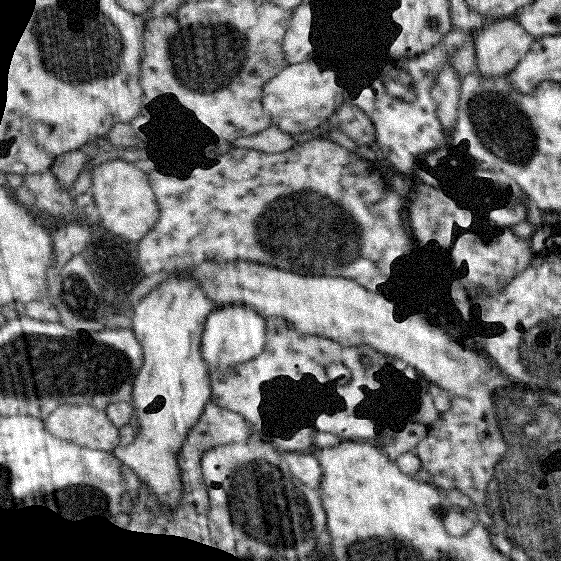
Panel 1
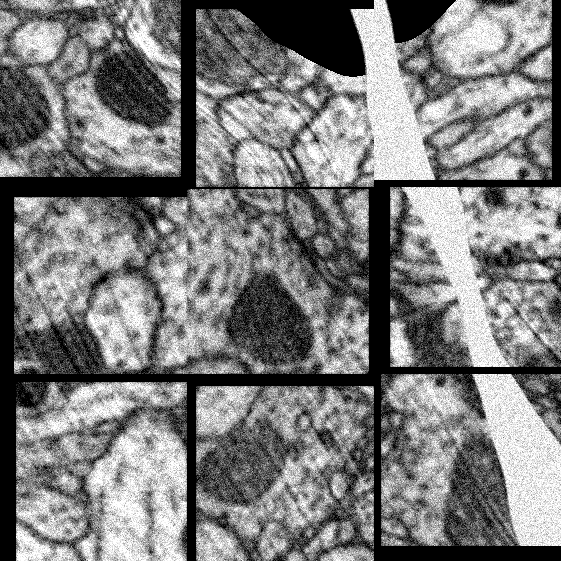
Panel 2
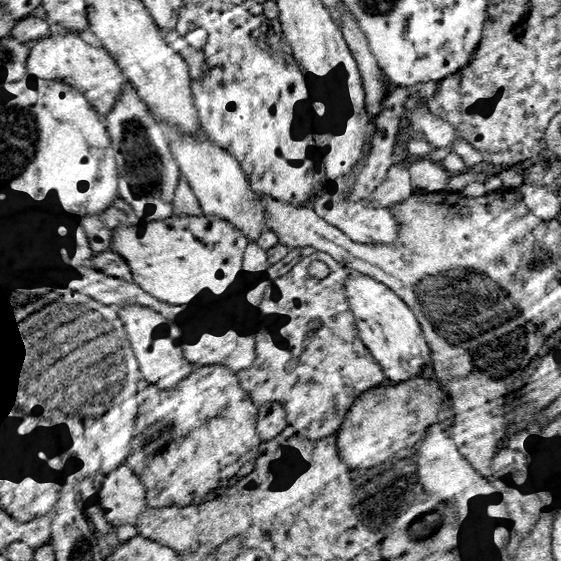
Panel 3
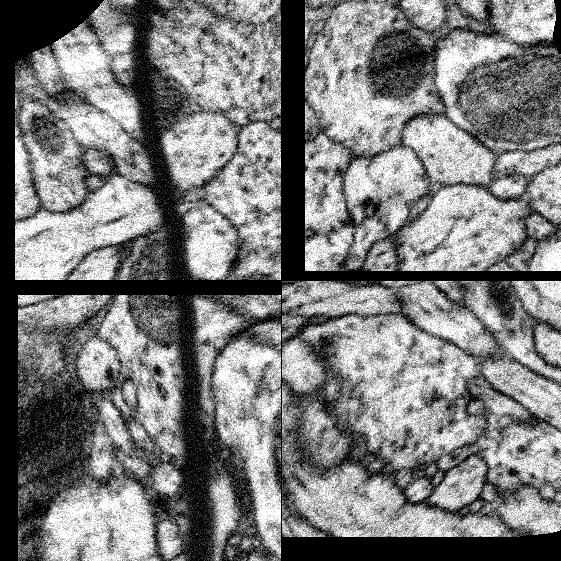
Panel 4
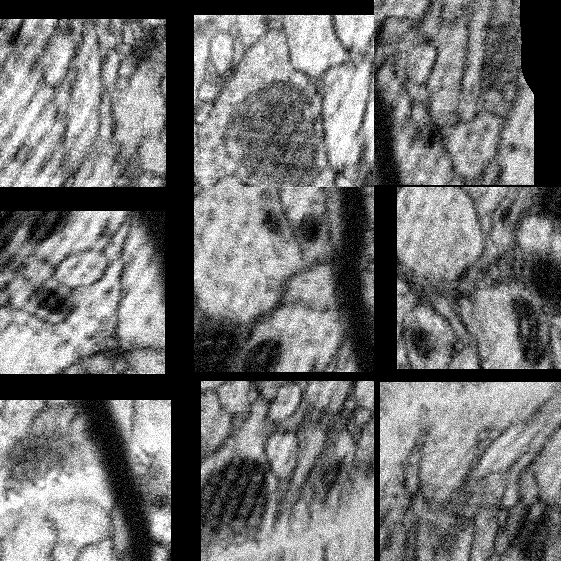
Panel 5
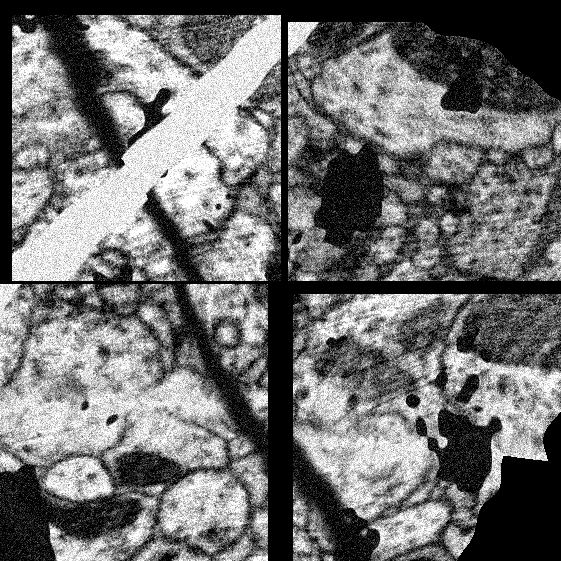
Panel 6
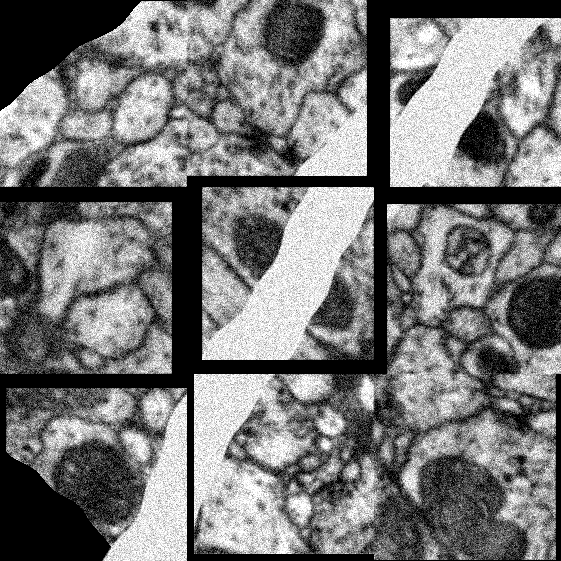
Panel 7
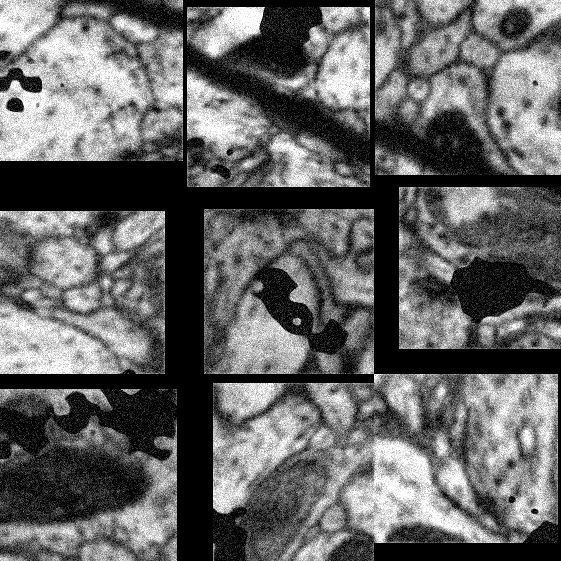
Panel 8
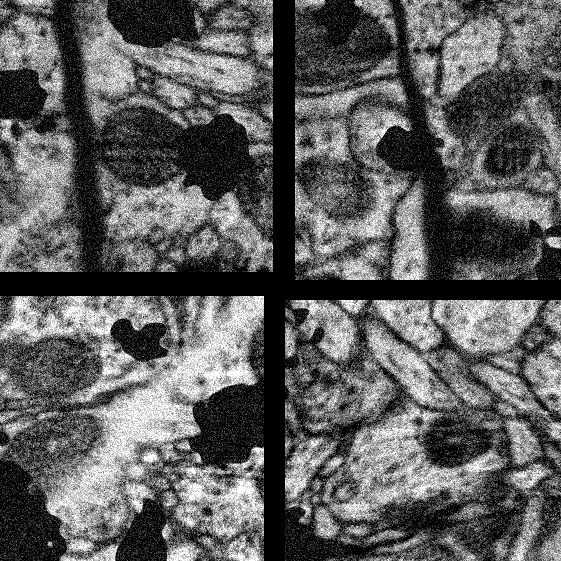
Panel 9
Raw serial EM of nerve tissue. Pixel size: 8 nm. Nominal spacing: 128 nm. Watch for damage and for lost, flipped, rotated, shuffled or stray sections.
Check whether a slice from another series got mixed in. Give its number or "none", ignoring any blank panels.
5

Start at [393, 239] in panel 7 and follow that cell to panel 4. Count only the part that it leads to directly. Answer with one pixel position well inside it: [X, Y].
[381, 263]

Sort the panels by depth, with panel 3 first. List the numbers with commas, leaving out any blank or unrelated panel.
3, 4, 2, 9, 1, 7, 6, 8

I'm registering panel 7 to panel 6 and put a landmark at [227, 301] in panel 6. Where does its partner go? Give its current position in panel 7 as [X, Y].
[344, 287]

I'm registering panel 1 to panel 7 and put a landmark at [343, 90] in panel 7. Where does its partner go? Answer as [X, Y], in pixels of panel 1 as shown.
[306, 51]

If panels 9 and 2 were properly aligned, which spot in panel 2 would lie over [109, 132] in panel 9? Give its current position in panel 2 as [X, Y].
[163, 86]

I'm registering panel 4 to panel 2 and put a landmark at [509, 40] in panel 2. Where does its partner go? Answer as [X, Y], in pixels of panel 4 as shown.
[560, 302]

